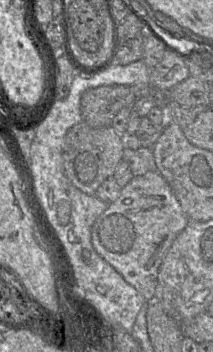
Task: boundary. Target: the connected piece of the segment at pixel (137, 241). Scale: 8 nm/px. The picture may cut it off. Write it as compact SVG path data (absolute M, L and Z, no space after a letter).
M158 171L132 180L95 220L91 243L95 251L147 302L155 301L159 267L174 239L190 222L167 181Z

